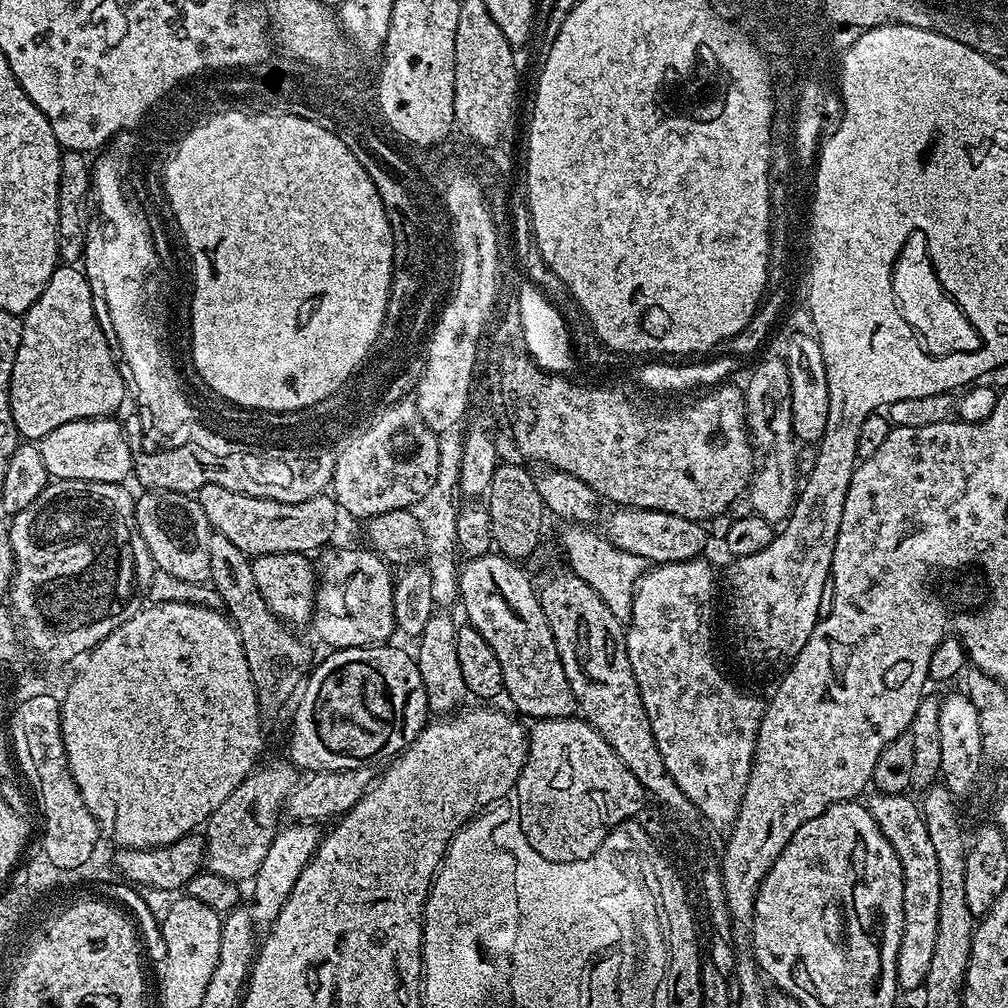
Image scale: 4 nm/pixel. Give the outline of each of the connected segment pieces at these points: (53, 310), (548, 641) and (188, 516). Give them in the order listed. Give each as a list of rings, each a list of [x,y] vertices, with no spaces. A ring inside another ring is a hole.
[[[61,263],[57,266],[54,270],[54,274],[50,274],[50,282],[46,282],[46,286],[42,290],[40,297],[29,306],[27,312],[23,313],[22,327],[19,329],[19,334],[20,342],[14,349],[16,357],[14,358],[14,370],[12,371],[12,377],[10,378],[10,410],[14,410],[14,422],[18,426],[21,437],[23,437],[25,441],[43,441],[44,436],[50,434],[50,430],[61,428],[66,422],[108,418],[113,414],[116,414],[116,411],[120,408],[120,403],[124,400],[124,384],[126,388],[126,376],[122,371],[121,365],[118,363],[117,357],[114,355],[114,348],[110,343],[109,333],[106,331],[101,317],[97,315],[95,310],[94,302],[92,301],[90,282],[87,281],[86,276],[79,267],[66,263]]]
[[[499,554],[474,556],[459,565],[459,601],[466,612],[467,623],[474,627],[489,643],[491,650],[501,663],[505,695],[516,706],[519,715],[530,716],[532,720],[550,717],[571,716],[577,711],[576,699],[570,688],[569,679],[558,656],[557,643],[554,642],[548,619],[541,608],[539,593],[529,576],[523,572],[515,560],[508,560]]]
[[[144,490],[141,493],[141,496],[137,495],[135,497],[136,525],[150,550],[153,565],[159,571],[174,574],[174,578],[182,578],[185,582],[205,583],[210,574],[210,546],[208,545],[208,539],[214,532],[208,523],[206,514],[202,510],[199,499],[187,492]]]

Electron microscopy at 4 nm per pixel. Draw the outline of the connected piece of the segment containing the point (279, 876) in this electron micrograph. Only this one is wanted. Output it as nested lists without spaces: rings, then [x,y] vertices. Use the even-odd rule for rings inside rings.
[[[292,822],[289,828],[281,827],[276,837],[270,844],[270,850],[262,861],[256,876],[252,877],[252,904],[250,911],[252,921],[257,926],[271,926],[282,914],[282,906],[286,906],[286,900],[294,890],[294,884],[302,874],[302,870],[312,861],[312,856],[318,850],[322,839],[317,825],[312,822]]]

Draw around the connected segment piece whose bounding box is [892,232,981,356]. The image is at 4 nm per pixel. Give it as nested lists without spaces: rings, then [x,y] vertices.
[[[912,232],[902,246],[892,268],[892,297],[896,299],[905,325],[912,328],[931,356],[949,356],[959,352],[973,352],[981,346],[980,335],[974,330],[966,314],[942,286],[928,253],[926,234]]]

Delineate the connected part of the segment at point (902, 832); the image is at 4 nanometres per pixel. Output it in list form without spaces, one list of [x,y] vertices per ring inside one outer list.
[[[873,807],[871,813],[890,846],[894,846],[904,879],[904,925],[896,963],[896,986],[903,991],[904,988],[908,992],[915,988],[917,991],[923,989],[926,970],[930,970],[930,958],[934,954],[934,938],[938,935],[938,857],[930,843],[930,834],[926,834],[923,816],[908,816],[904,808]]]

